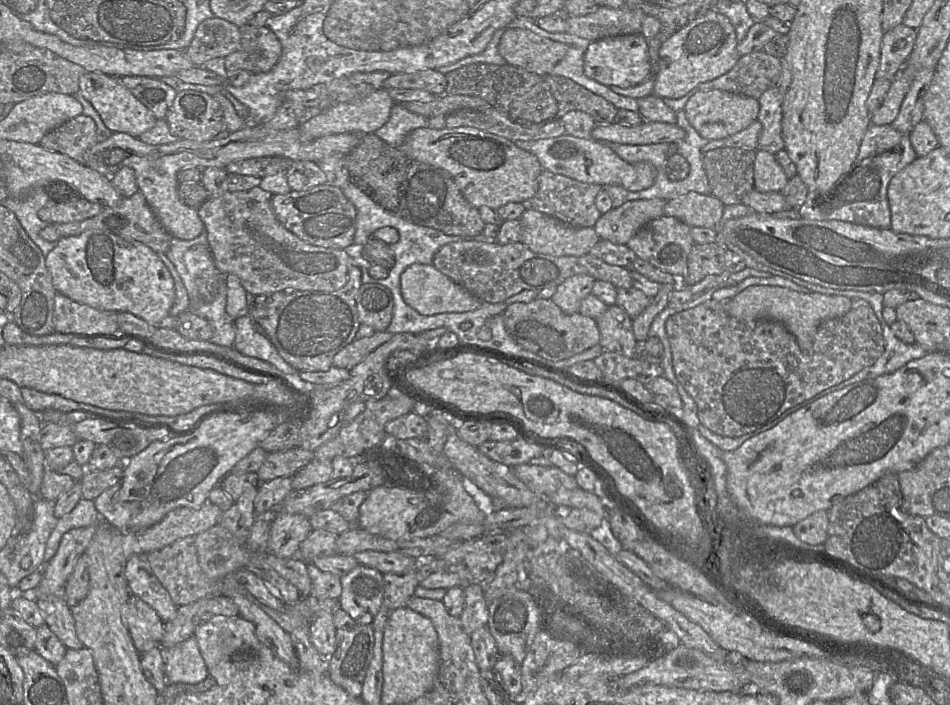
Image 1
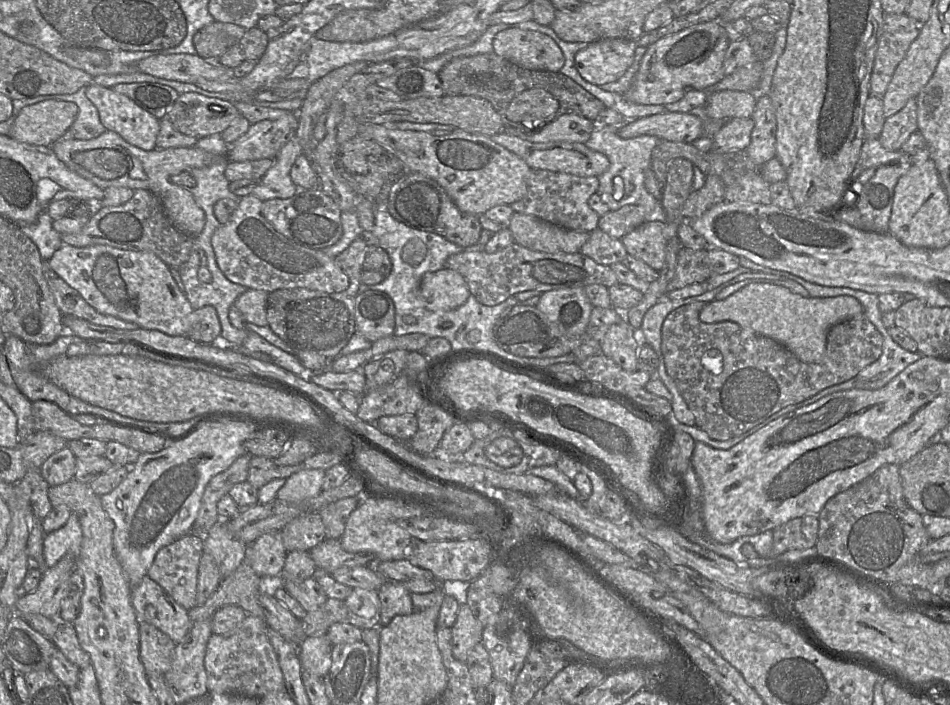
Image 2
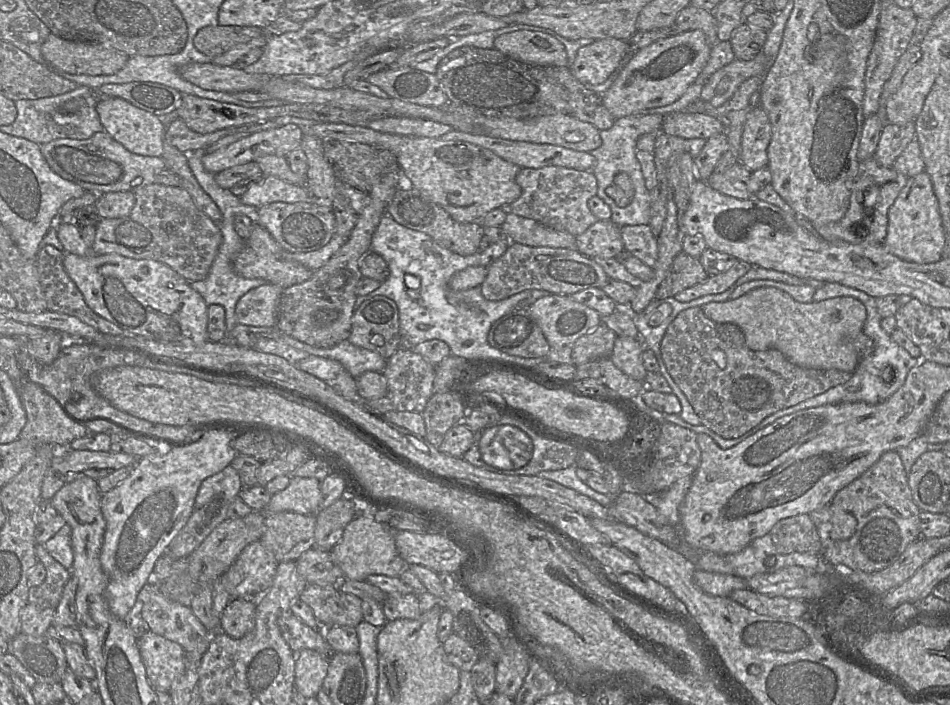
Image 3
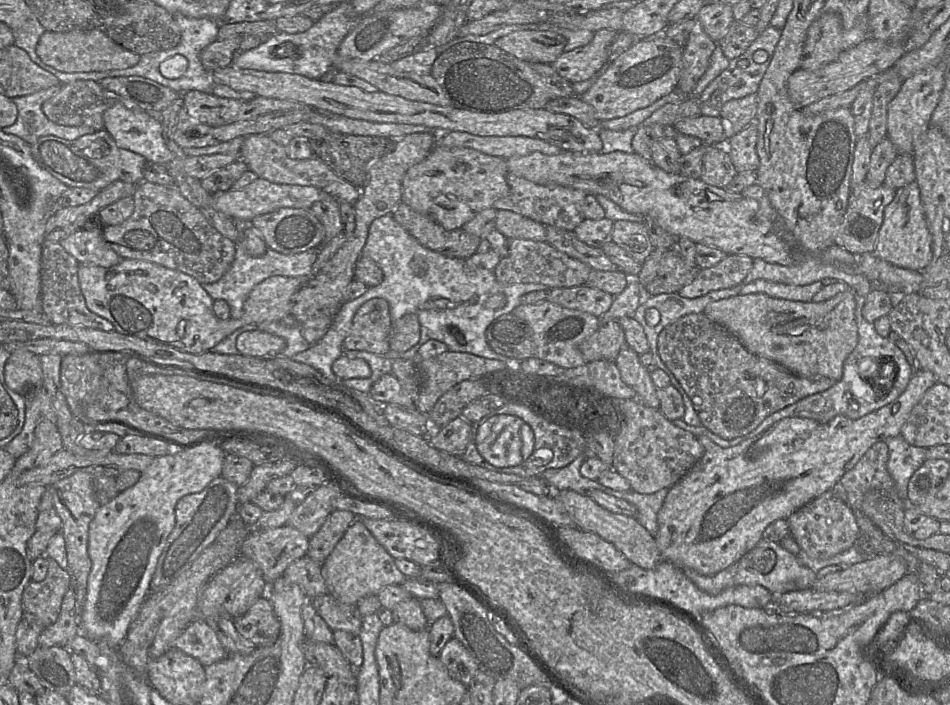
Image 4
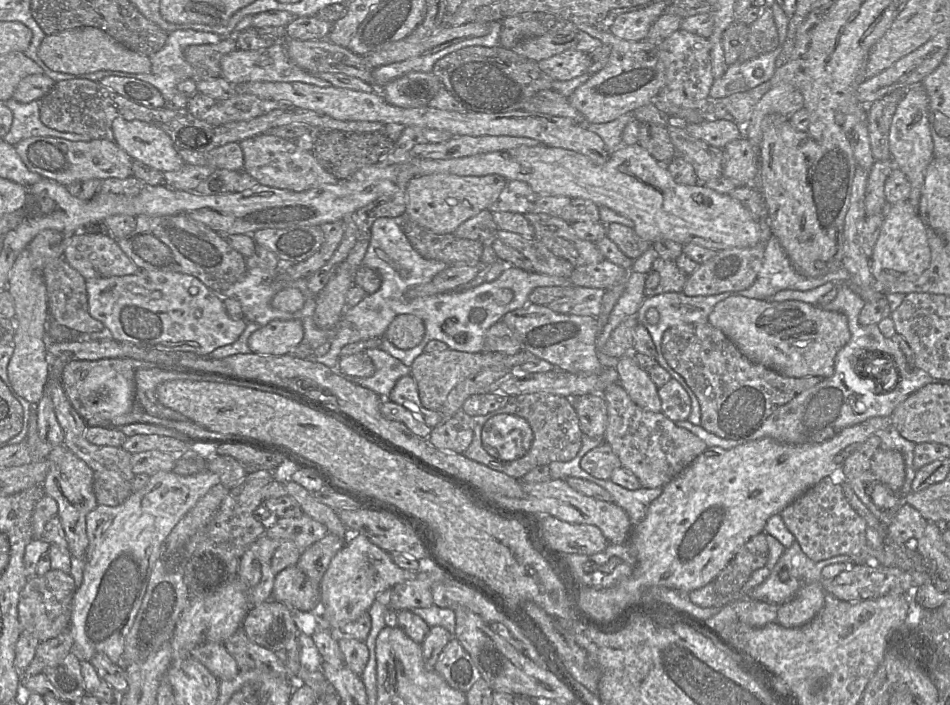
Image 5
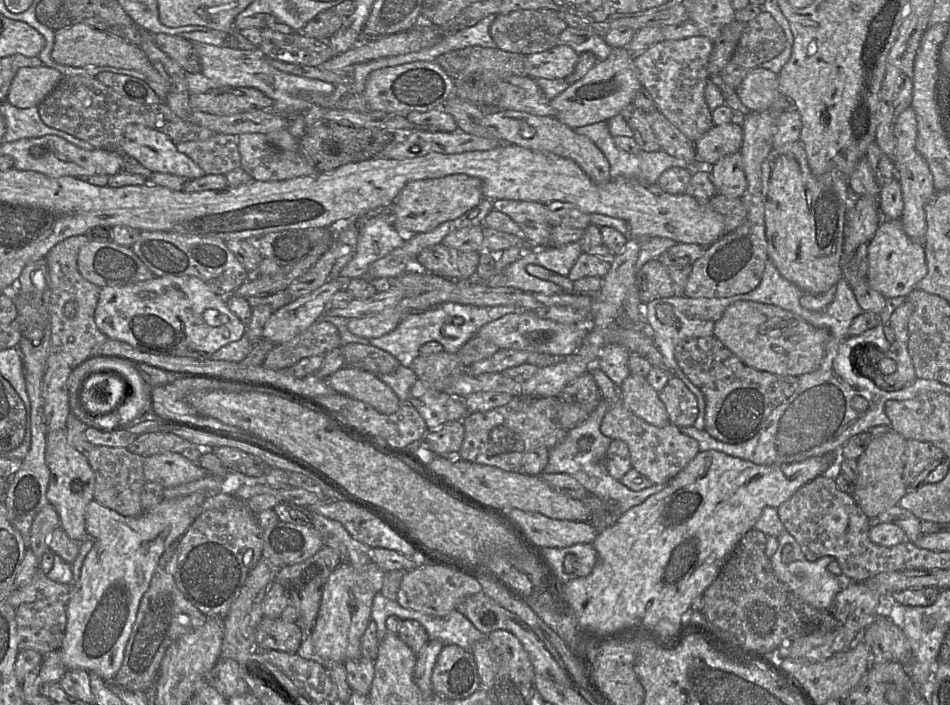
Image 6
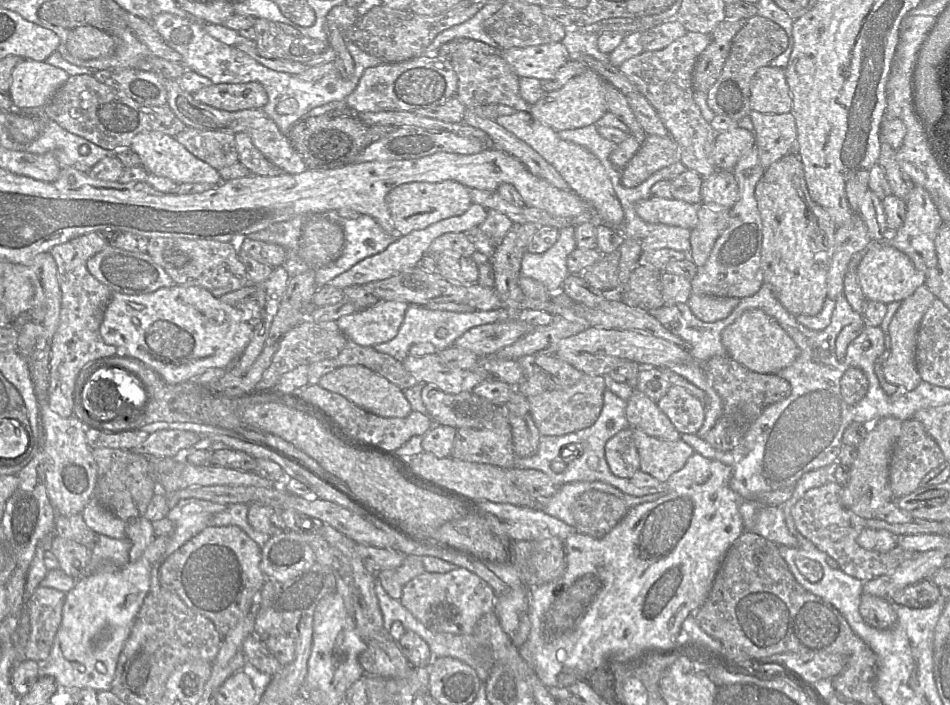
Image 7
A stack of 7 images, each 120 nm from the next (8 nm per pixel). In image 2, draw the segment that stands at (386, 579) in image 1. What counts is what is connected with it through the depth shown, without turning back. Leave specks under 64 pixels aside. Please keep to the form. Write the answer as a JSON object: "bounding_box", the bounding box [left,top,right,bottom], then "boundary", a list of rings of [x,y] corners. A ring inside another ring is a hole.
{"bounding_box":[378,580,415,626],"boundary":[[[385,580],[378,594],[381,603],[381,626],[389,624],[395,616],[407,615],[415,611],[412,593],[402,582]]]}

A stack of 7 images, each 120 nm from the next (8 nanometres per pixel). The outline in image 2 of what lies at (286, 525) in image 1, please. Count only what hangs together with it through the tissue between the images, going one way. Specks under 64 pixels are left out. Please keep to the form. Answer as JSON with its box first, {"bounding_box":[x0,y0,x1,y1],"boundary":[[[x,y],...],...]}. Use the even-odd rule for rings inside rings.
{"bounding_box":[246,531,286,579],"boundary":[[[280,531],[259,536],[246,550],[246,561],[262,579],[280,579],[286,559]]]}

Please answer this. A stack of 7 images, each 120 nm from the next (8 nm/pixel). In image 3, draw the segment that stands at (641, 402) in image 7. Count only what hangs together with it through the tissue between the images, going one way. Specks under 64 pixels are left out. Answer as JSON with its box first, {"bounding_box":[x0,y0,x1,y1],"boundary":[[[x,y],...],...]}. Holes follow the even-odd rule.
{"bounding_box":[609,336,648,382],"boundary":[[[618,336],[609,359],[626,375],[635,380],[646,382],[648,372],[642,362],[644,349],[641,339]]]}

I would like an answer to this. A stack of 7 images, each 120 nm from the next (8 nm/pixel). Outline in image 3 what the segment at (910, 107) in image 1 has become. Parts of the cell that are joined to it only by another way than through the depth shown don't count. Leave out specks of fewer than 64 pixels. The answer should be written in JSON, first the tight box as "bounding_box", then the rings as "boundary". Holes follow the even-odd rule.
{"bounding_box":[874,121,916,167],"boundary":[[[915,121],[904,124],[887,123],[874,154],[875,160],[884,167],[892,167],[907,145],[916,139]]]}

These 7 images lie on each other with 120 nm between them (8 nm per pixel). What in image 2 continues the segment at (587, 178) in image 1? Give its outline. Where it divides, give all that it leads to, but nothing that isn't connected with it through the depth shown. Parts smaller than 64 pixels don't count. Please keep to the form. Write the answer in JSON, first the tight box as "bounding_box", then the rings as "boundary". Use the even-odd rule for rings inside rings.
{"bounding_box":[491,131,610,177],"boundary":[[[504,131],[491,136],[491,138],[497,144],[522,158],[531,169],[568,173],[578,177],[598,177],[610,166],[608,158],[604,154],[589,149],[583,143],[566,141],[533,143]]]}

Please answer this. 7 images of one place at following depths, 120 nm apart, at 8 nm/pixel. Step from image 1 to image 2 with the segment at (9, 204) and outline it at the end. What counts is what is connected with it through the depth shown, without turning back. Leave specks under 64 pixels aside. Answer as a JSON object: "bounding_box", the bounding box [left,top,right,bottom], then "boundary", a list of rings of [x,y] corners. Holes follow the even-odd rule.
{"bounding_box":[16,211,64,260],"boundary":[[[43,211],[33,223],[16,223],[37,246],[43,260],[49,260],[64,244],[53,227],[53,219]]]}

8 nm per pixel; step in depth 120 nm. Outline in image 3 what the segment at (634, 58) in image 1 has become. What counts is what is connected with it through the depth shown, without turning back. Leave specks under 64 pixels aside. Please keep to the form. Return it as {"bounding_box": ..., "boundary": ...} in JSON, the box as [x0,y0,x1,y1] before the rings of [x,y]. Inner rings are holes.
{"bounding_box":[570,38,628,86],"boundary":[[[616,38],[594,40],[579,48],[570,69],[584,86],[605,82],[628,52],[626,41]]]}

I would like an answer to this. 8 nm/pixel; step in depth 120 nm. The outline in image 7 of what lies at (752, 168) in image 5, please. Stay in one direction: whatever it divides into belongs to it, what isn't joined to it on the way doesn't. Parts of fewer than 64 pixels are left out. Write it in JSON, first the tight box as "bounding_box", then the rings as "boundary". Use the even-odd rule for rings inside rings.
{"bounding_box":[701,170,738,209],"boundary":[[[716,170],[703,179],[701,203],[716,204],[731,209],[738,199],[738,185],[733,171]]]}

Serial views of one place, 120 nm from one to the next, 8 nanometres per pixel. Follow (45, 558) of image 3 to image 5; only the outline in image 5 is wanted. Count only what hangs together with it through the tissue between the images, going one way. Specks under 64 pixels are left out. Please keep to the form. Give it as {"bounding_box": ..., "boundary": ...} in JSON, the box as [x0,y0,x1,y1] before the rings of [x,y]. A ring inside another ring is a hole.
{"bounding_box":[18,569,76,642],"boundary":[[[50,569],[42,576],[29,578],[22,588],[18,601],[18,620],[21,633],[38,639],[39,642],[57,637],[69,628],[73,597],[76,586],[71,574]]]}

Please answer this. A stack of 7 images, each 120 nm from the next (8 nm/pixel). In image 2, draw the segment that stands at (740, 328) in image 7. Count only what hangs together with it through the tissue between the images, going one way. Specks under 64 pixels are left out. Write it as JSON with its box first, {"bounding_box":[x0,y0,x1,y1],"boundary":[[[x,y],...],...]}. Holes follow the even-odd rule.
{"bounding_box":[700,282,863,363],"boundary":[[[754,282],[724,300],[710,302],[700,312],[700,319],[704,323],[735,322],[756,334],[777,341],[799,360],[816,363],[825,354],[830,328],[863,312],[861,303],[852,296],[803,297],[783,286]]]}

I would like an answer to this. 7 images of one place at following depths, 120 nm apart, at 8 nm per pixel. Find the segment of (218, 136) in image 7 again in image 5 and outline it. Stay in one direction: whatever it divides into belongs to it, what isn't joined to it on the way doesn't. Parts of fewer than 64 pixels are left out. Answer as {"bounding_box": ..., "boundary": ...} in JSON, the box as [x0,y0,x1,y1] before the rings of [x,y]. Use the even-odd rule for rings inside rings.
{"bounding_box":[178,142,244,171],"boundary":[[[230,142],[209,151],[178,150],[178,154],[186,164],[244,171],[244,155],[238,142]]]}

